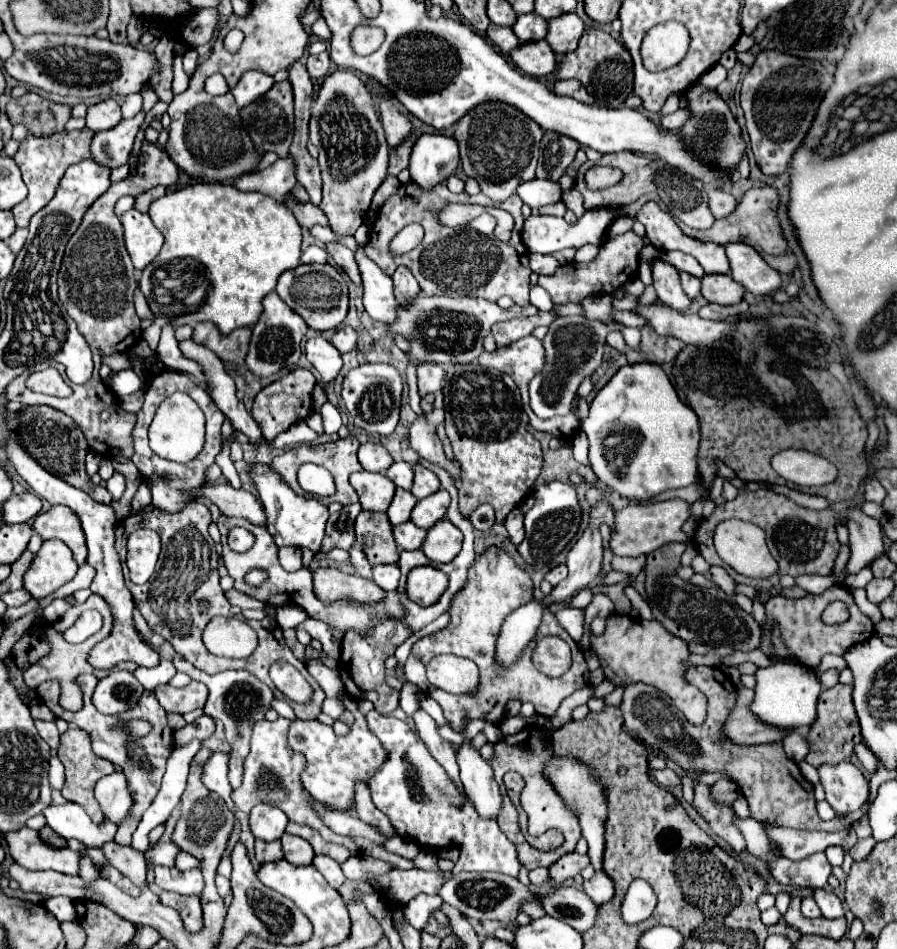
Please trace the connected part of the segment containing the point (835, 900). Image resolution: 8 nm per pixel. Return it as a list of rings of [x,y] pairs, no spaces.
[[[816,889],[814,893],[814,899],[822,911],[824,917],[828,919],[836,919],[836,917],[842,917],[844,915],[844,909],[842,909],[842,901],[836,893],[832,891],[824,891],[824,889]]]

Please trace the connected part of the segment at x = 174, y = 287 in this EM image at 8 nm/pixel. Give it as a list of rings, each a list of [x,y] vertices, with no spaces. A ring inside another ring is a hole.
[[[192,183],[156,199],[148,211],[164,235],[160,255],[142,271],[140,291],[154,317],[166,317],[172,327],[210,321],[222,335],[238,327],[252,327],[262,313],[262,299],[274,291],[278,277],[300,265],[300,225],[294,213],[258,191],[238,191],[222,183]]]

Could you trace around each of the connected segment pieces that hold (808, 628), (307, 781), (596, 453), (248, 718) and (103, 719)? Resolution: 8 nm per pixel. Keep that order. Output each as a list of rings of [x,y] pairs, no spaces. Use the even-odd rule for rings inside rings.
[[[834,585],[834,587],[826,589],[826,591],[820,593],[820,595],[806,595],[806,597],[802,597],[802,599],[786,599],[786,597],[782,597],[782,595],[770,597],[764,607],[766,607],[766,615],[768,615],[768,627],[762,629],[762,645],[760,645],[760,649],[762,649],[764,653],[774,653],[772,643],[770,643],[770,633],[772,633],[774,621],[778,621],[778,623],[780,623],[780,629],[782,629],[782,635],[784,635],[784,639],[786,639],[786,645],[788,645],[788,649],[790,649],[790,653],[796,655],[796,661],[800,661],[802,665],[806,665],[806,667],[810,667],[810,669],[818,667],[820,659],[822,659],[826,653],[844,655],[852,645],[858,645],[858,643],[866,641],[866,639],[872,637],[872,633],[874,633],[872,621],[856,607],[850,589],[846,589],[844,585]],[[832,601],[842,601],[842,603],[846,603],[846,607],[848,607],[848,611],[850,611],[850,617],[848,617],[846,623],[826,625],[826,623],[822,621],[822,611],[824,611]]]
[[[345,694],[343,704],[346,710],[352,712],[356,721],[352,725],[352,733],[340,737],[334,735],[330,725],[322,725],[318,721],[292,721],[290,733],[288,733],[288,743],[294,751],[306,755],[306,769],[302,773],[302,783],[304,787],[312,793],[314,799],[324,801],[328,805],[334,805],[338,809],[346,809],[348,805],[354,803],[354,783],[356,781],[368,781],[370,775],[384,763],[384,749],[380,747],[380,741],[376,735],[372,735],[366,727],[364,715],[358,710],[357,701]]]
[[[638,363],[622,367],[594,397],[590,403],[590,413],[580,427],[588,435],[590,443],[590,467],[596,473],[598,481],[608,485],[614,493],[624,497],[628,503],[650,503],[652,497],[670,491],[682,489],[696,481],[698,477],[698,447],[700,447],[700,427],[696,413],[684,405],[668,375],[662,367],[654,363]]]
[[[182,657],[174,659],[174,665],[178,671],[184,671],[186,675],[190,675],[192,679],[204,683],[208,687],[208,701],[204,705],[204,713],[222,721],[224,725],[224,733],[226,733],[226,741],[230,743],[232,751],[230,751],[230,783],[236,789],[242,783],[242,771],[244,771],[244,759],[250,751],[250,737],[252,737],[252,725],[256,721],[264,719],[264,713],[272,707],[274,701],[274,693],[268,685],[264,685],[262,681],[258,681],[252,673],[248,671],[224,671],[224,673],[216,673],[216,675],[208,675],[196,667],[192,667],[188,661],[184,661]]]
[[[80,675],[78,677],[78,685],[82,687],[84,691],[84,707],[82,711],[78,713],[72,713],[72,711],[64,711],[60,709],[58,705],[58,687],[56,683],[42,683],[40,687],[36,687],[36,695],[38,699],[44,703],[44,705],[50,705],[50,709],[54,711],[56,717],[68,721],[68,723],[74,723],[76,727],[84,729],[90,739],[92,739],[92,749],[98,757],[104,757],[108,761],[112,761],[114,765],[118,765],[124,775],[128,777],[128,783],[130,783],[130,791],[132,791],[132,797],[134,797],[134,807],[132,807],[132,817],[122,821],[118,825],[118,833],[114,837],[114,841],[118,845],[130,845],[130,837],[134,833],[134,829],[138,827],[140,819],[142,819],[142,813],[148,809],[148,805],[152,803],[152,799],[156,797],[158,789],[160,789],[160,781],[162,781],[162,775],[164,775],[164,769],[166,769],[166,759],[170,757],[172,753],[172,747],[174,747],[174,741],[172,741],[172,729],[166,721],[166,711],[160,707],[154,691],[146,691],[146,703],[138,703],[138,707],[134,709],[134,713],[124,713],[124,715],[102,715],[94,705],[92,705],[92,693],[94,693],[94,687],[98,685],[98,677],[96,675]],[[132,719],[144,719],[152,725],[152,731],[146,735],[146,737],[134,737],[132,733],[126,731],[126,723],[132,721]]]

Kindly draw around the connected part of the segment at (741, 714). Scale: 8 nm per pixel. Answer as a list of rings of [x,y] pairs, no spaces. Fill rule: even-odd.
[[[740,689],[736,703],[732,707],[732,713],[724,721],[724,727],[722,727],[724,737],[738,745],[758,745],[758,743],[772,743],[776,739],[782,739],[784,733],[780,729],[760,723],[748,711],[750,701],[752,701],[752,689]]]

